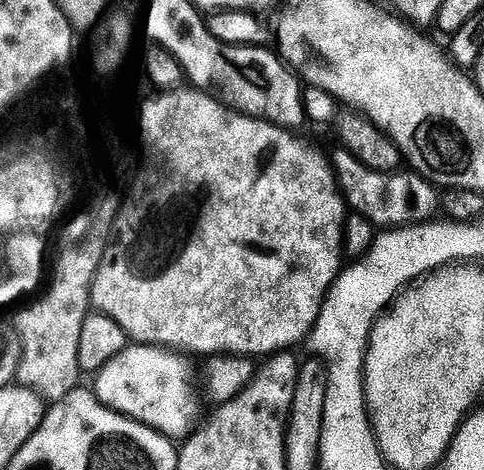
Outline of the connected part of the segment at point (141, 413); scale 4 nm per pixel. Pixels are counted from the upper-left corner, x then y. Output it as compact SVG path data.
M129 345L119 357L111 360L103 370L96 372L97 400L127 415L139 423L158 431L174 441L184 441L197 431L202 422L201 403L197 400L197 387L193 384L193 367L184 354L173 349Z

